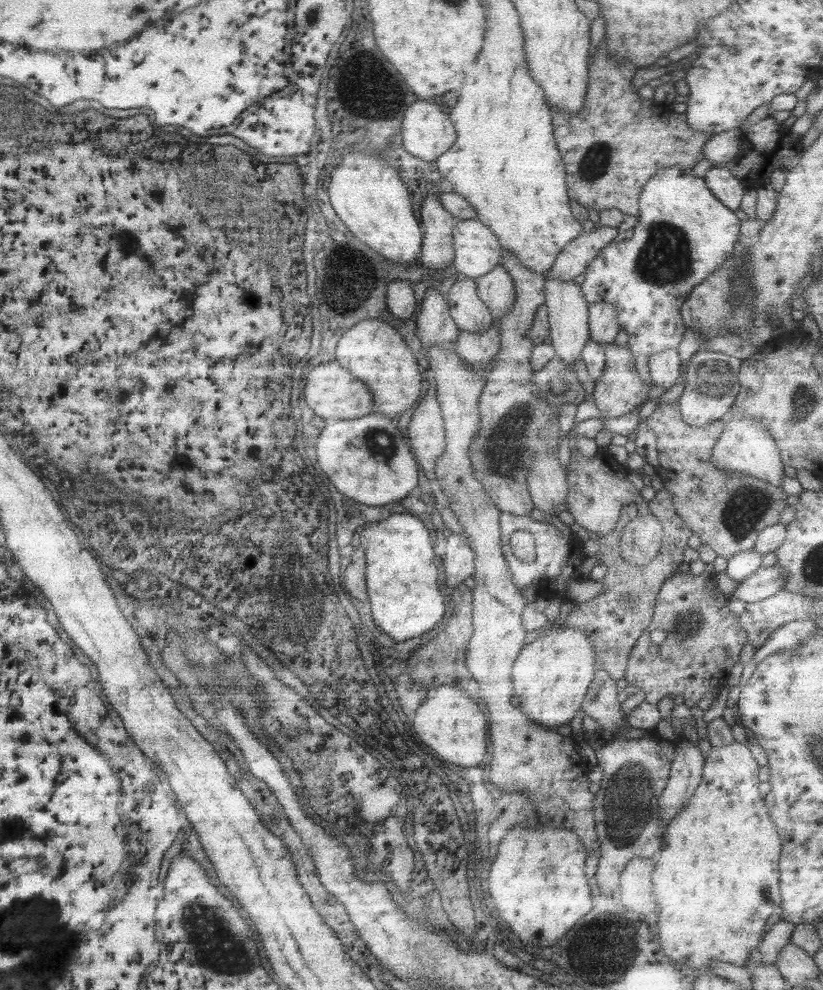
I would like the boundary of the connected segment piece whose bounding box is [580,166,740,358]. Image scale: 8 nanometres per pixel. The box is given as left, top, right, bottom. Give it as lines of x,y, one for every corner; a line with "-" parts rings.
671,166
659,169
645,181
637,202
637,223
631,238
604,246
585,267
580,289
587,304
611,303
619,328
627,334
626,346
632,358
649,358
657,352
675,349
681,341
685,327
679,307
695,285
709,277
731,256
733,245
740,235
739,220
732,210
713,197
703,177
694,175
691,169
684,171

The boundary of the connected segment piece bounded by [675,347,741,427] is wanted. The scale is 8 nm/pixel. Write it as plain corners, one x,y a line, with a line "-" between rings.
703,347
693,354
688,360
685,371
685,387
676,401
681,421
688,426
704,426
726,416
732,408
734,399
739,394
740,386
736,382
730,383
731,390
719,398
706,396
698,390
695,384
695,370
699,364
705,364
705,360
722,360
729,362
731,369
739,367
741,360
731,358
721,353
713,353

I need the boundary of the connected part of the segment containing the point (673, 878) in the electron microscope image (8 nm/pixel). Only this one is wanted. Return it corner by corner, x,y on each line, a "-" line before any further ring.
733,741
731,744
711,747
705,756
702,775
699,784
693,789
693,794
689,796
685,807
679,809
673,819
669,821
669,825
665,826
662,835
661,849
653,857
653,874
651,874
651,891
655,894
655,904
657,904
657,936
659,936
659,946
663,950
663,954
669,960
681,962
689,968
693,968
697,974
701,974
701,970
705,968
705,964
709,961
723,961
725,963
743,966
743,961
756,950
763,934
763,926
773,910
780,907
779,890
777,890
777,858
779,858
779,836
775,832
775,826
769,819
767,807
763,802
763,798
759,798
759,780
757,779
757,763
751,756
751,752
747,748
747,744
740,744

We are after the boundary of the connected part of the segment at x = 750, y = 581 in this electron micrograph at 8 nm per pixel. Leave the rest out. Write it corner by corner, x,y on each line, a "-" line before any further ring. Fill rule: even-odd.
779,565
760,566
739,582
731,592
730,598
737,598
745,603
754,603
775,594
783,588
783,584
785,584
785,573

